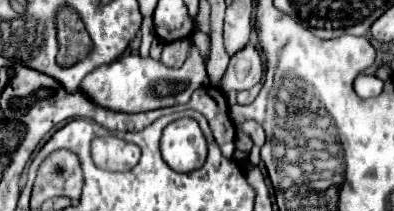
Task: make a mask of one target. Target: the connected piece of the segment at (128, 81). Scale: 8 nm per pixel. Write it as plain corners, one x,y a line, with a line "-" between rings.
192,42
191,54
181,68
167,68
157,60
129,54
125,58
115,60
113,64
101,66
91,74
87,74
79,88
85,96
91,96
91,102
95,102
101,108
109,108
113,112
137,114
173,104
185,104
191,98
191,94
201,86
209,86
209,78
205,72
203,58

